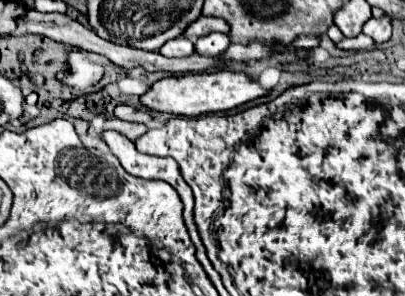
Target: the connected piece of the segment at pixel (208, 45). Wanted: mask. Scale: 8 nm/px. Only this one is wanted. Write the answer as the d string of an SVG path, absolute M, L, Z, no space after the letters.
M207 34L195 42L195 52L201 56L219 56L231 44L227 34Z

